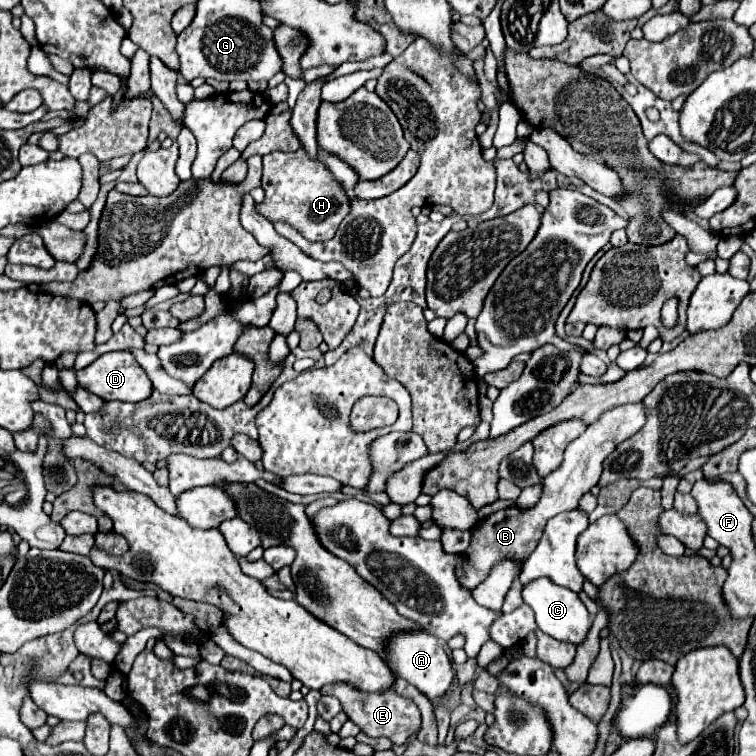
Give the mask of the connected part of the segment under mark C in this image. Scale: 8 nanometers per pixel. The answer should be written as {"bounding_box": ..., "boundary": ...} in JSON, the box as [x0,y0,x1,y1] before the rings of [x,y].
{"bounding_box":[522,578,592,644],"boundary":[[[540,578],[540,580],[532,580],[522,586],[522,598],[534,610],[536,624],[542,632],[556,636],[556,640],[566,640],[574,644],[580,644],[586,638],[586,632],[592,626],[592,618],[586,606],[580,602],[578,594],[572,592],[570,588],[552,584],[552,580],[548,578]]]}

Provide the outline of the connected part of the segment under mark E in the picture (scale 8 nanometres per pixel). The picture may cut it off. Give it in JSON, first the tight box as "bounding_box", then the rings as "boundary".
{"bounding_box":[320,684,420,744],"boundary":[[[330,684],[330,686],[324,686],[320,692],[336,696],[342,704],[342,710],[348,714],[348,718],[356,726],[360,726],[362,732],[366,732],[372,738],[386,736],[394,744],[404,744],[412,734],[416,734],[420,730],[418,706],[412,700],[398,696],[394,690],[390,690],[390,692],[386,690],[386,692],[378,692],[378,694],[368,694],[368,692],[362,694],[360,690],[352,688],[350,684]]]}

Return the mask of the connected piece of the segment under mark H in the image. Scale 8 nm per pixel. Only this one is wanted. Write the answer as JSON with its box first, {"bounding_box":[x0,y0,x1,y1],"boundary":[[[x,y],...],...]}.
{"bounding_box":[256,148,350,242],"boundary":[[[302,148],[296,152],[288,152],[288,154],[270,152],[268,156],[264,156],[262,158],[262,188],[266,192],[266,198],[262,204],[256,204],[256,210],[270,222],[288,222],[310,242],[330,240],[350,210],[350,202],[342,186],[332,178],[332,174],[324,168],[324,164],[320,164],[318,160],[310,160]]]}

